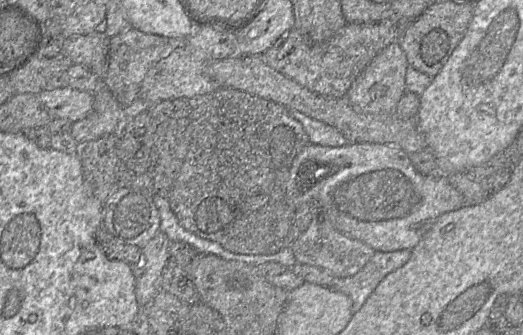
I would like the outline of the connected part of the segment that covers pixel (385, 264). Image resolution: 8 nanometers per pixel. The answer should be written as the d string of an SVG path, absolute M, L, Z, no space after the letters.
M411 249L392 252L375 252L367 264L356 274L347 278L335 278L329 288L347 295L356 313L379 283L391 272L402 267L410 258Z

